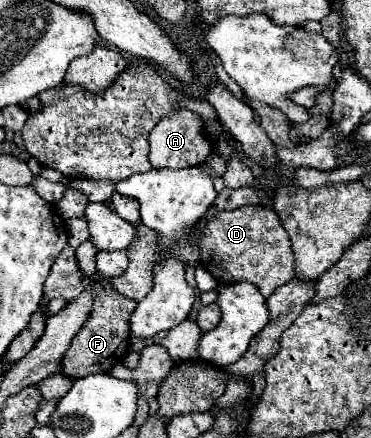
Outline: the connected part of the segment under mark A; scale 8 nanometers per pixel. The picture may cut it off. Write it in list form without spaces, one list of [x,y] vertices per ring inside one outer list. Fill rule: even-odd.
[[[179,109],[179,111],[173,111],[171,115],[163,117],[149,133],[149,145],[151,145],[149,163],[155,169],[195,167],[195,165],[201,165],[207,159],[207,155],[211,153],[211,145],[203,137],[203,119],[187,109]]]

